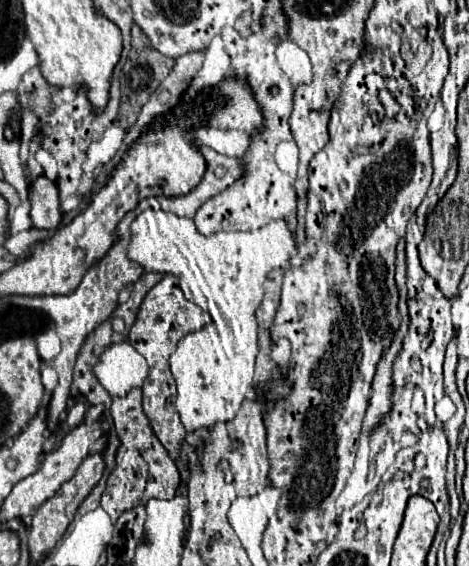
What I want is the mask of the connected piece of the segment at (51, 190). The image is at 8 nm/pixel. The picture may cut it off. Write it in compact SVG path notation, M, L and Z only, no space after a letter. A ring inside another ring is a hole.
M45 174L31 184L31 220L35 228L55 230L61 224L61 206L59 206L59 188L57 182L49 180Z

